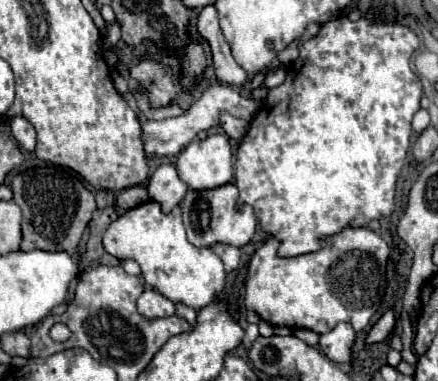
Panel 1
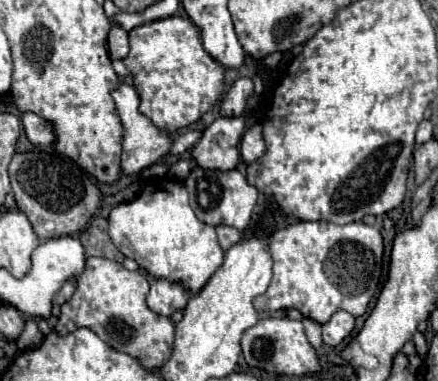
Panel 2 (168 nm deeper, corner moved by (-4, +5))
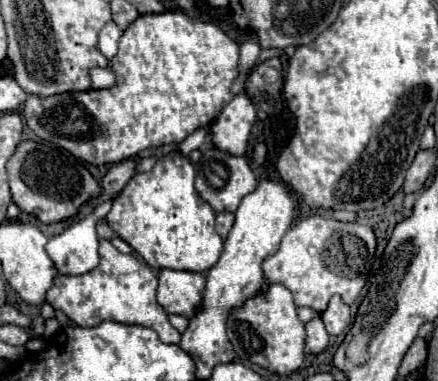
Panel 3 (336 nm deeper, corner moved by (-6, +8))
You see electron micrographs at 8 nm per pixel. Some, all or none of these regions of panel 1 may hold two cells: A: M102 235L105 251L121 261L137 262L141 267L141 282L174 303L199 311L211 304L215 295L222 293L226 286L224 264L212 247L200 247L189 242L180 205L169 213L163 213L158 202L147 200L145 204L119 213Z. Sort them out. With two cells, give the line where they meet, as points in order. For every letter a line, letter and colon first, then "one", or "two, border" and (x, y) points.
A: one

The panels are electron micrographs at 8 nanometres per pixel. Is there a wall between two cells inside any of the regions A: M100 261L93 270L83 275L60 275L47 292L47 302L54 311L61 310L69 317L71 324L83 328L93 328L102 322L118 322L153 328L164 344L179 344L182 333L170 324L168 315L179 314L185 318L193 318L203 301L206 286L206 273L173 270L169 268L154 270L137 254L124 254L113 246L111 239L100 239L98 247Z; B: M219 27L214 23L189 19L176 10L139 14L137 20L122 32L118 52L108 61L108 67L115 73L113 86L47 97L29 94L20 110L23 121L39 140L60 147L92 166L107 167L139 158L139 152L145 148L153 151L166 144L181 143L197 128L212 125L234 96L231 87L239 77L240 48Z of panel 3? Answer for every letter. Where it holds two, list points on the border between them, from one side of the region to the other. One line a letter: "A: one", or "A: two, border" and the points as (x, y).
A: two, border (157, 270), (156, 301), (167, 315)
B: one

